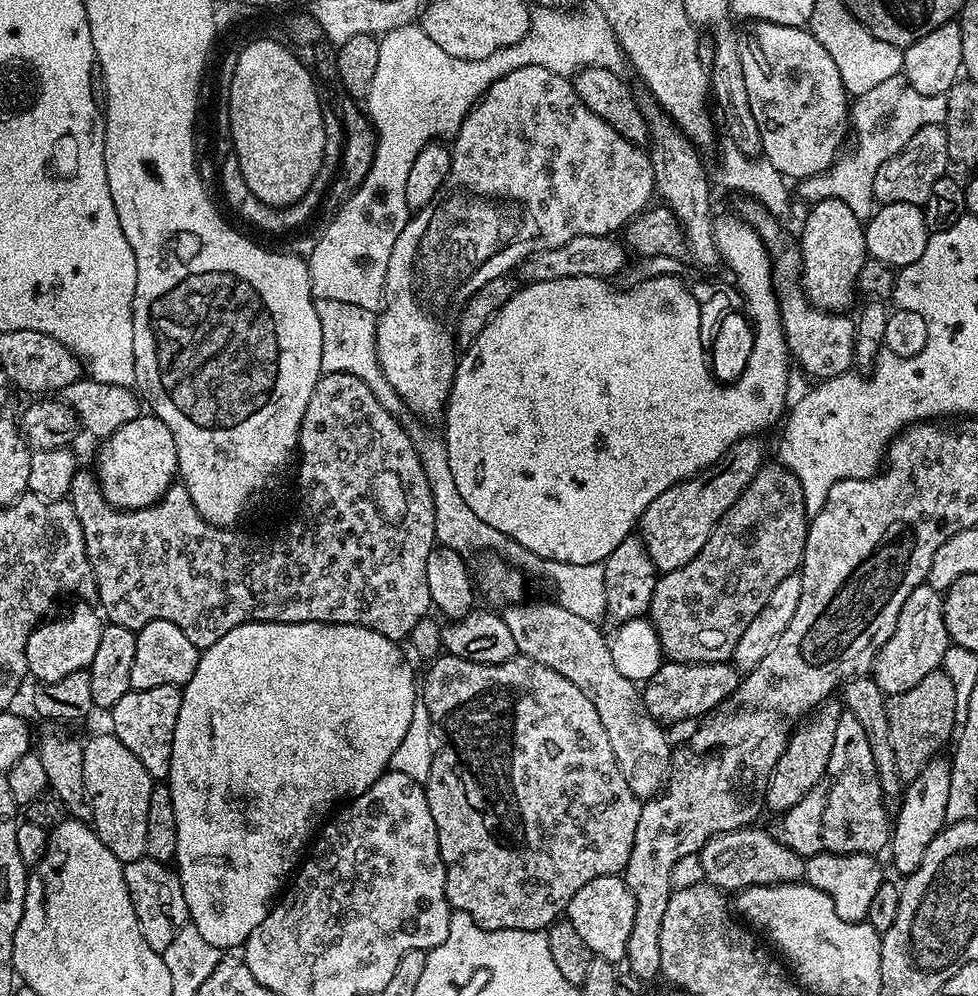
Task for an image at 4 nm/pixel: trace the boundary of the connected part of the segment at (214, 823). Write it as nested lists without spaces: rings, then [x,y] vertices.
[[[306,622],[243,624],[230,630],[230,634],[218,638],[214,646],[201,651],[198,666],[180,693],[178,722],[174,726],[174,742],[166,783],[170,798],[174,798],[174,818],[182,821],[182,851],[174,868],[183,876],[180,885],[182,894],[186,897],[191,927],[196,928],[198,934],[202,934],[202,938],[210,942],[210,946],[221,950],[239,949],[243,946],[250,938],[254,926],[258,926],[258,922],[262,922],[262,918],[266,918],[272,911],[274,901],[285,887],[284,876],[291,877],[297,871],[306,849],[313,843],[318,829],[329,819],[333,809],[341,802],[361,796],[370,786],[374,786],[374,782],[378,782],[383,772],[389,771],[394,750],[398,750],[402,738],[406,738],[406,730],[410,730],[410,722],[418,706],[418,680],[417,677],[416,680],[412,677],[412,668],[400,647],[397,641],[357,624]]]

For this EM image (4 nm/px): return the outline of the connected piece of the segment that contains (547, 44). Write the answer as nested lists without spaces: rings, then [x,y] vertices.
[[[588,2],[581,12],[568,11],[537,7],[530,16],[530,31],[519,42],[514,46],[500,48],[490,54],[490,58],[481,60],[463,60],[446,54],[446,50],[434,46],[424,29],[416,24],[407,24],[379,37],[378,70],[374,70],[376,80],[370,82],[366,97],[368,119],[376,127],[374,166],[370,166],[370,174],[366,174],[359,188],[335,209],[333,216],[336,217],[329,222],[324,233],[319,233],[314,254],[306,258],[312,295],[316,300],[350,302],[350,306],[362,306],[362,310],[379,313],[384,306],[384,283],[386,266],[390,266],[390,250],[394,250],[398,234],[402,234],[410,219],[410,209],[406,202],[406,177],[410,174],[410,166],[414,166],[414,158],[418,158],[427,144],[441,138],[455,137],[462,126],[464,115],[475,106],[489,86],[498,82],[498,78],[522,66],[542,66],[560,76],[571,77],[581,68],[598,68],[601,64],[608,64],[608,56],[619,50],[620,44],[612,33],[610,22],[606,22],[606,14],[602,14],[595,2]]]

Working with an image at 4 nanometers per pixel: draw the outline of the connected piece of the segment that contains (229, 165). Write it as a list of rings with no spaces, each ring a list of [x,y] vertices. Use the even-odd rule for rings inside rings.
[[[328,98],[321,99],[320,105],[322,106],[322,122],[326,126],[326,150],[324,151],[324,161],[318,170],[318,174],[314,178],[314,182],[310,186],[310,190],[298,202],[287,204],[285,208],[275,208],[266,202],[262,202],[258,198],[254,198],[254,194],[250,194],[250,186],[246,186],[246,178],[242,178],[242,170],[238,166],[235,155],[225,156],[224,159],[219,161],[218,165],[220,165],[220,188],[222,191],[224,191],[224,200],[229,204],[230,207],[233,208],[234,211],[237,212],[238,215],[241,216],[242,219],[245,220],[246,223],[249,224],[250,227],[257,228],[257,230],[260,232],[269,232],[269,234],[272,236],[280,236],[283,234],[283,232],[293,231],[292,233],[295,233],[297,230],[300,230],[295,230],[295,228],[302,227],[303,224],[311,218],[312,211],[314,211],[316,207],[318,209],[321,207],[324,193],[328,191],[329,184],[332,183],[338,172],[340,149],[344,142],[344,125],[340,119],[339,111],[337,111],[337,109],[334,107],[334,104],[331,104],[331,102],[328,101]]]

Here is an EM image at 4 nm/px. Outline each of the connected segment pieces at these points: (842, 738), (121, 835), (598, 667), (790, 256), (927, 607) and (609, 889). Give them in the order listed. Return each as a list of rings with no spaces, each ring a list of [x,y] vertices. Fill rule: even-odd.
[[[847,710],[841,711],[838,718],[838,731],[834,733],[834,750],[830,750],[830,762],[826,766],[826,774],[822,774],[822,778],[816,783],[803,798],[796,803],[793,808],[789,808],[787,812],[779,817],[780,820],[774,827],[774,835],[786,846],[790,846],[790,850],[794,850],[802,857],[816,856],[819,852],[829,852],[830,854],[842,854],[849,856],[850,854],[880,854],[880,851],[887,849],[890,844],[890,812],[886,807],[886,801],[880,783],[878,782],[878,774],[874,766],[874,754],[870,754],[870,742],[866,742],[866,730],[862,730],[862,722],[858,722],[858,718],[854,718],[854,714],[850,714]]]
[[[96,736],[84,744],[82,774],[86,778],[88,804],[92,807],[91,825],[98,838],[126,865],[143,858],[146,850],[146,810],[150,806],[150,790],[154,783],[152,775],[122,746],[117,736]]]
[[[512,602],[503,609],[502,615],[510,635],[516,643],[519,655],[528,656],[534,662],[542,662],[542,666],[550,666],[562,678],[574,682],[590,702],[594,702],[594,710],[598,710],[598,718],[602,727],[606,729],[606,738],[610,738],[610,750],[614,750],[614,758],[618,762],[618,770],[622,770],[622,778],[626,778],[626,786],[634,790],[634,794],[641,798],[651,798],[663,789],[667,778],[668,769],[672,767],[673,745],[668,744],[668,736],[663,732],[658,721],[646,710],[644,697],[637,681],[626,678],[614,666],[612,649],[609,641],[604,641],[604,636],[599,632],[597,625],[586,618],[578,618],[571,610],[566,610],[560,604],[520,604]]]
[[[749,198],[737,199],[735,215],[755,228],[772,254],[772,284],[778,297],[778,313],[782,318],[784,337],[788,343],[791,359],[804,368],[812,368],[817,381],[828,380],[849,371],[855,361],[855,336],[857,321],[848,314],[823,312],[808,301],[802,279],[802,257],[795,239],[784,236],[785,225],[772,217],[758,201]]]
[[[927,582],[910,590],[910,598],[902,602],[902,610],[898,614],[898,626],[894,626],[894,634],[890,634],[887,642],[876,652],[876,661],[872,664],[871,677],[877,686],[888,696],[910,690],[910,686],[918,686],[926,674],[937,671],[944,663],[944,655],[950,647],[946,622],[944,621],[944,597]]]
[[[623,875],[594,878],[570,898],[566,918],[578,930],[582,942],[590,946],[593,956],[601,956],[611,964],[619,965],[626,957],[630,930],[634,927],[634,894],[626,886]]]

